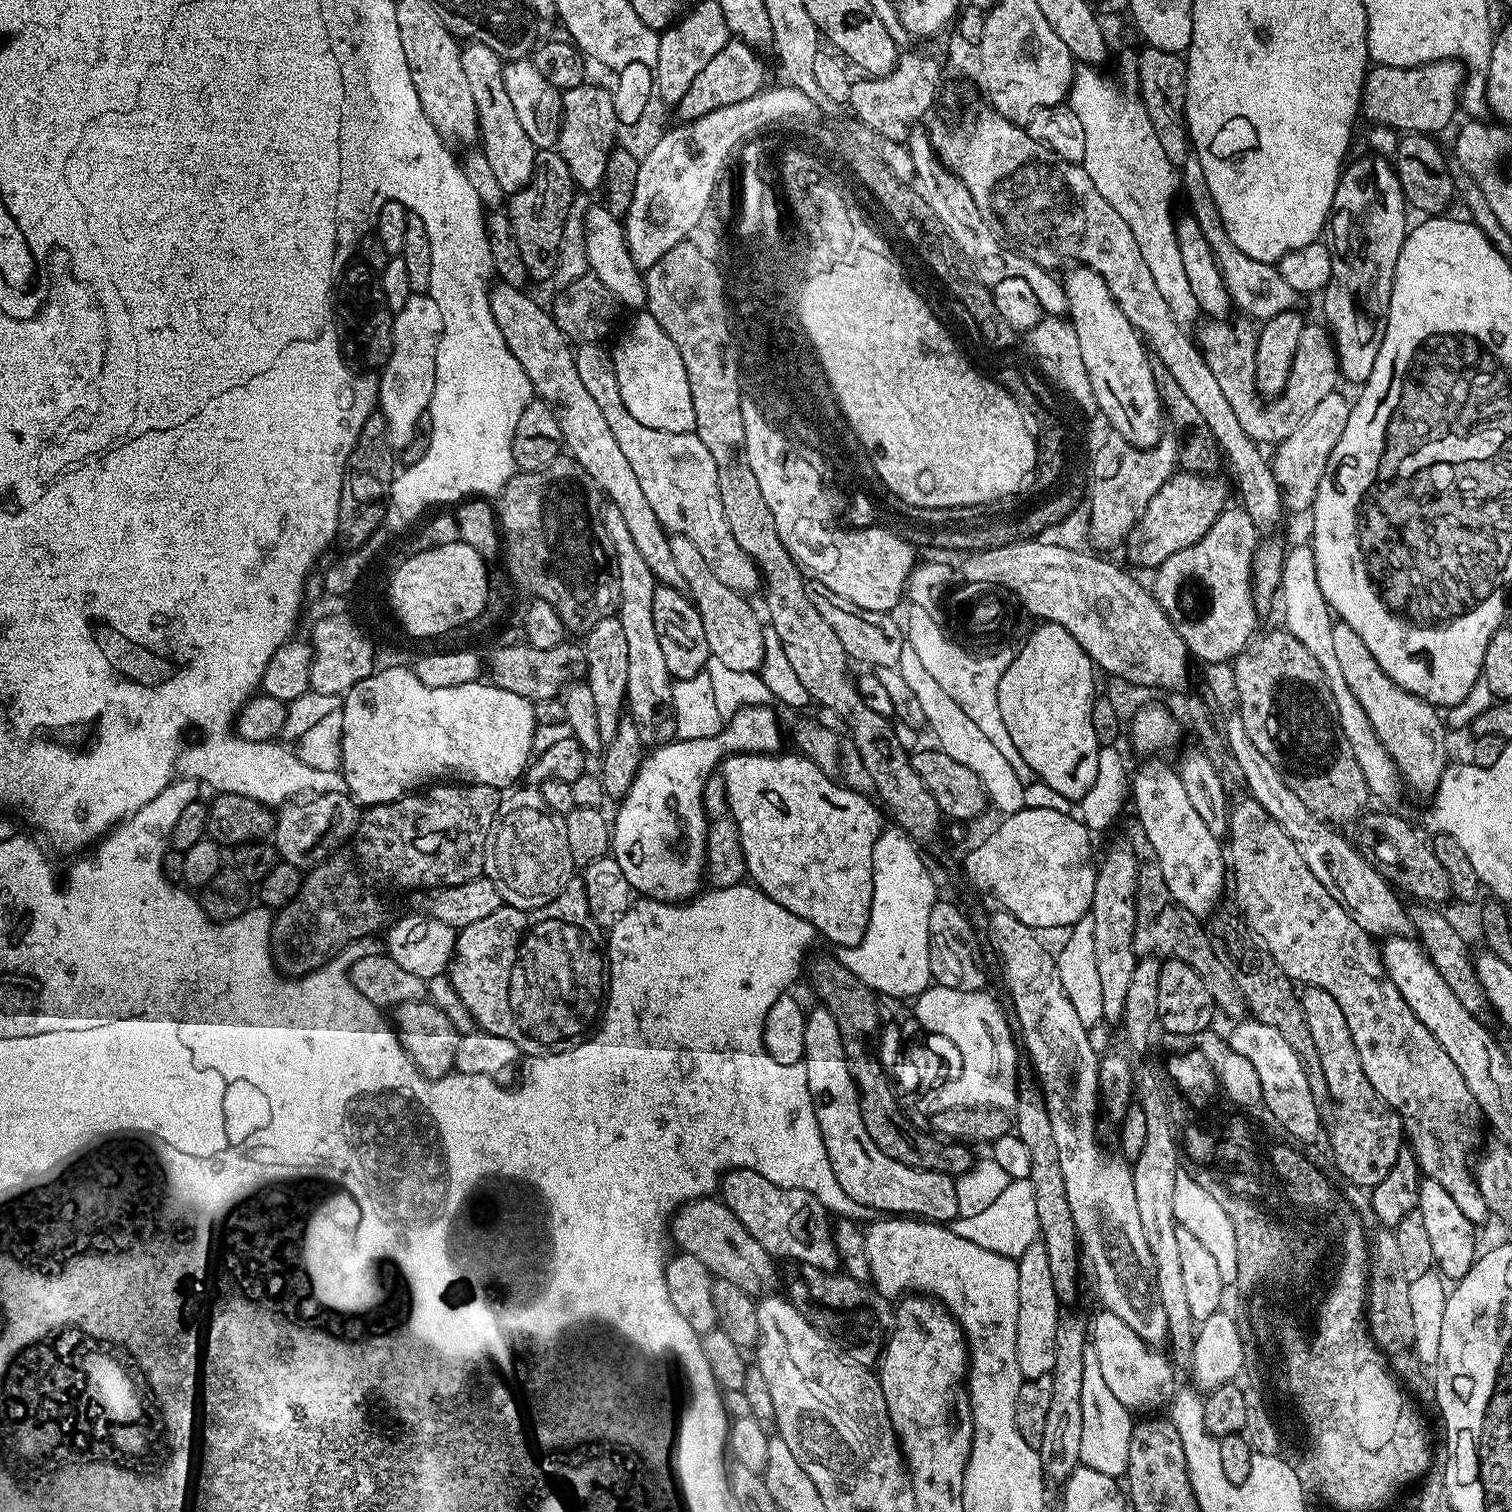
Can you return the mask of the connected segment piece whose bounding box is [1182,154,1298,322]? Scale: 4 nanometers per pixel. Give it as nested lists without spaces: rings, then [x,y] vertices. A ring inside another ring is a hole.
[[[1199,155],[1189,156],[1187,162],[1182,166],[1182,192],[1188,195],[1190,214],[1195,218],[1200,232],[1210,242],[1210,250],[1220,267],[1220,273],[1224,279],[1228,293],[1235,305],[1245,317],[1256,322],[1263,322],[1274,318],[1274,314],[1291,312],[1297,307],[1298,294],[1286,283],[1279,274],[1279,271],[1271,264],[1263,264],[1238,250],[1234,242],[1224,229],[1222,218],[1218,214],[1218,202],[1214,202],[1214,194],[1210,194],[1210,186],[1206,186],[1206,174],[1200,165]]]

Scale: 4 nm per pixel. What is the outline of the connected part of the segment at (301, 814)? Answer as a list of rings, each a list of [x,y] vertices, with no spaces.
[[[325,790],[311,798],[289,802],[276,812],[274,833],[276,853],[283,863],[301,870],[311,870],[318,862],[323,862],[333,855],[339,849],[336,848],[339,844],[353,839],[361,815],[357,801],[347,791],[329,792]]]

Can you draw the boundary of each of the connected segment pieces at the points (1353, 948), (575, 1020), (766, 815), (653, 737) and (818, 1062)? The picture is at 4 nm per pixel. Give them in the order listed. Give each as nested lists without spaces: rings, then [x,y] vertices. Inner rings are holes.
[[[1243,799],[1237,804],[1235,801],[1230,808],[1230,876],[1236,879],[1234,900],[1240,906],[1241,916],[1293,982],[1326,990],[1326,994],[1331,994],[1334,1002],[1342,1006],[1362,1070],[1370,1086],[1374,1086],[1377,1094],[1400,1115],[1404,1135],[1418,1158],[1421,1173],[1427,1179],[1438,1182],[1438,1186],[1446,1186],[1458,1210],[1470,1218],[1473,1226],[1480,1226],[1484,1219],[1489,1219],[1490,1213],[1486,1198],[1482,1198],[1482,1190],[1478,1190],[1476,1185],[1470,1160],[1468,1164],[1468,1155],[1480,1140],[1482,1113],[1474,1094],[1470,1094],[1462,1078],[1462,1070],[1458,1070],[1450,1054],[1442,1050],[1442,1042],[1438,1042],[1438,1038],[1434,1038],[1434,1034],[1430,1034],[1430,1030],[1426,1030],[1426,1026],[1415,1017],[1399,993],[1398,986],[1388,977],[1377,941],[1362,930],[1340,901],[1334,899],[1330,890],[1314,878],[1313,871],[1306,866],[1306,862],[1302,862],[1302,854],[1298,854],[1298,846],[1290,842],[1286,830],[1282,830],[1282,826],[1278,826],[1278,822],[1274,822],[1274,818],[1270,818],[1270,814],[1266,814],[1256,800]]]
[[[583,879],[569,880],[568,885],[560,891],[560,895],[555,896],[546,906],[531,908],[528,911],[502,906],[487,918],[478,918],[478,922],[470,922],[470,926],[459,929],[456,933],[456,949],[452,951],[450,977],[454,990],[475,1020],[475,1027],[490,1034],[498,1034],[498,1038],[510,1038],[510,1042],[519,1046],[525,1057],[558,1054],[586,1042],[596,1032],[602,1009],[606,1004],[606,932],[598,926],[598,922],[594,922],[590,914]]]
[[[737,752],[722,761],[722,771],[726,782],[726,794],[728,795],[728,811],[734,818],[734,822],[740,831],[742,838],[742,854],[746,858],[748,876],[751,883],[765,892],[778,906],[786,906],[794,914],[798,914],[803,920],[808,921],[817,933],[820,932],[828,940],[841,944],[844,950],[855,948],[862,942],[862,938],[868,929],[870,912],[872,906],[872,895],[874,894],[874,882],[872,881],[872,855],[874,846],[878,842],[882,831],[880,824],[881,809],[875,803],[867,800],[863,791],[845,786],[837,782],[822,771],[812,760],[803,754],[796,756],[784,756],[785,754],[765,754],[763,752]]]
[[[611,506],[603,509],[604,525],[610,534],[610,542],[614,542],[614,556],[618,562],[618,586],[620,602],[618,615],[622,622],[622,630],[626,637],[628,699],[630,718],[638,726],[638,734],[645,746],[671,744],[677,739],[676,716],[672,713],[673,679],[666,668],[666,657],[662,654],[662,645],[658,642],[658,629],[654,627],[654,590],[657,580],[646,566],[641,551],[634,543],[634,537],[622,518],[622,510]]]
[[[823,1006],[805,1015],[806,1038],[804,1039],[804,1059],[806,1082],[810,1086],[810,1098],[814,1102],[814,1114],[820,1123],[820,1141],[826,1146],[826,1154],[830,1158],[830,1166],[834,1166],[834,1178],[838,1178],[838,1186],[854,1198],[862,1206],[870,1206],[876,1214],[899,1214],[904,1218],[919,1218],[933,1222],[951,1222],[959,1216],[956,1181],[946,1173],[923,1172],[922,1169],[911,1169],[902,1166],[902,1162],[894,1162],[894,1158],[886,1158],[878,1146],[874,1146],[874,1138],[866,1134],[866,1122],[862,1122],[860,1095],[856,1093],[856,1083],[852,1080],[850,1070],[846,1066],[846,1053],[842,1046],[842,1034],[838,1030],[838,1022],[834,1022],[834,1014]]]

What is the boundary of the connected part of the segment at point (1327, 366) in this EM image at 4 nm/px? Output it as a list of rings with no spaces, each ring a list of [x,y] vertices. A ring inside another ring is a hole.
[[[1307,323],[1299,339],[1291,364],[1290,378],[1284,393],[1273,400],[1266,401],[1256,387],[1256,376],[1240,376],[1240,384],[1231,384],[1227,391],[1235,394],[1233,406],[1242,430],[1256,443],[1274,446],[1290,436],[1295,427],[1306,418],[1326,398],[1327,394],[1337,391],[1341,381],[1340,364],[1331,333],[1321,324]]]

